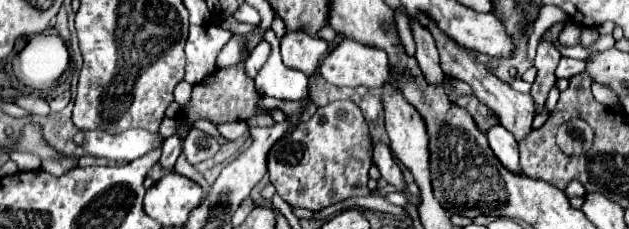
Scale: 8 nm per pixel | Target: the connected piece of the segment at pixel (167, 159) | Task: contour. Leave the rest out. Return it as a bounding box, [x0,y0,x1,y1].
[160,124,184,168]

